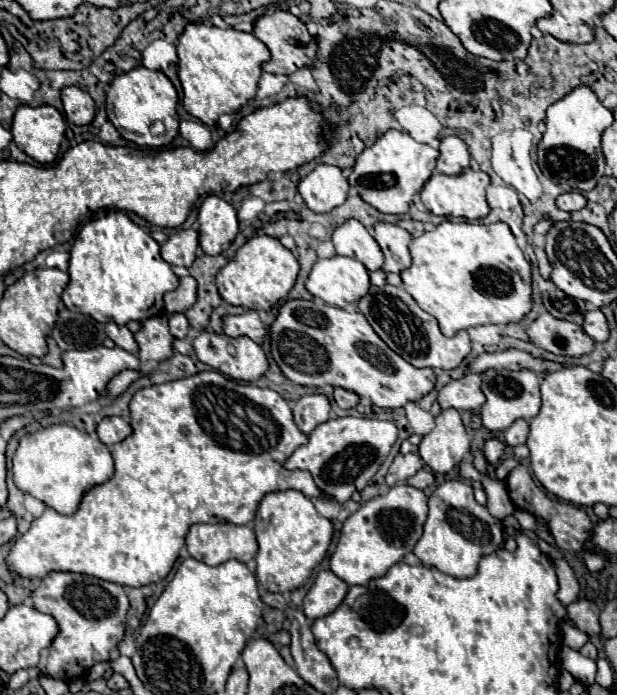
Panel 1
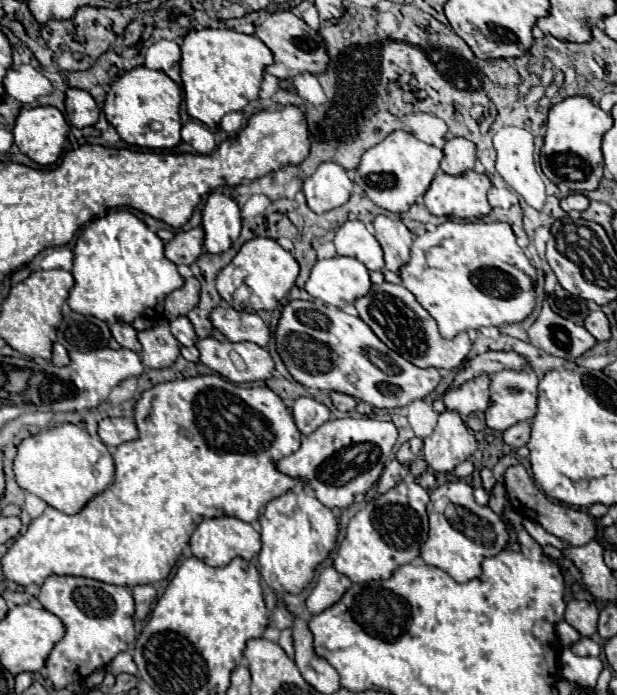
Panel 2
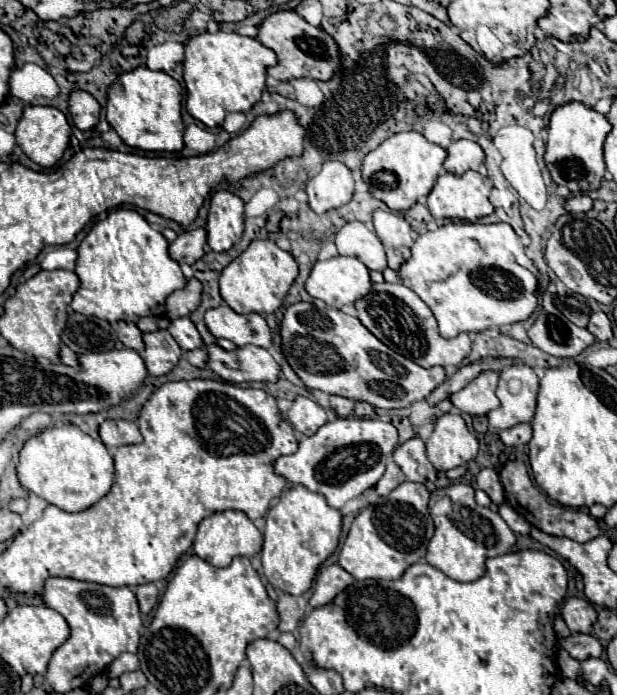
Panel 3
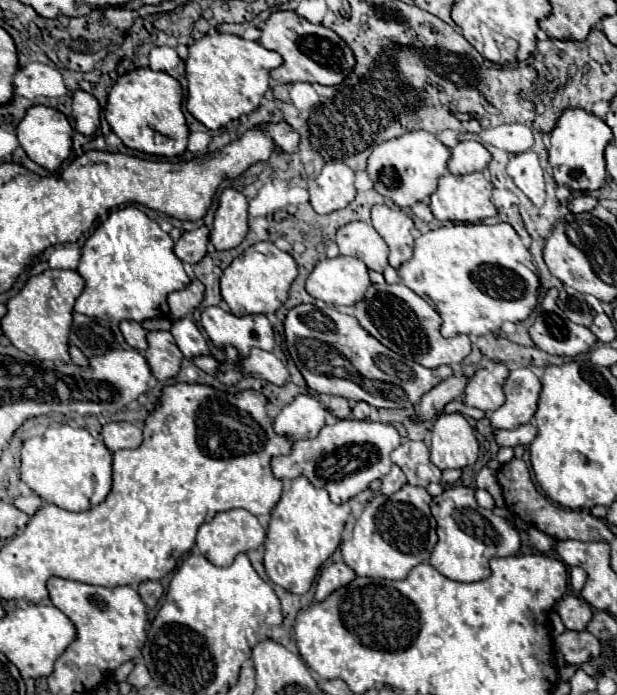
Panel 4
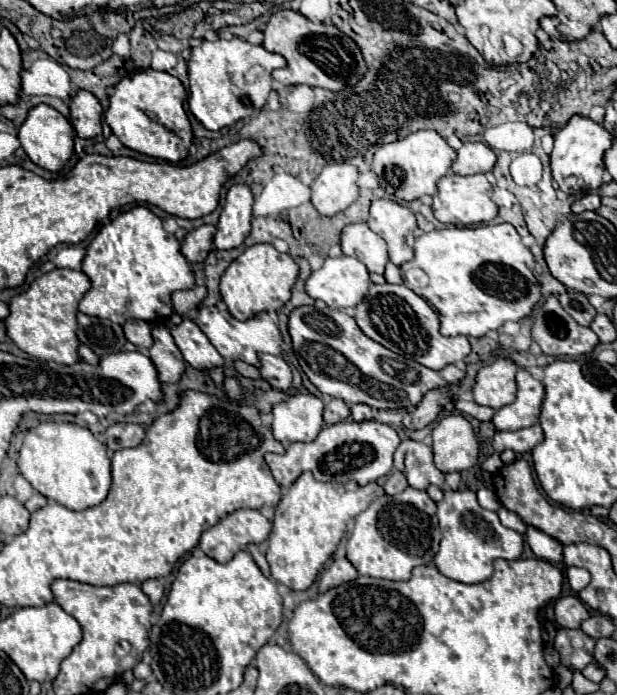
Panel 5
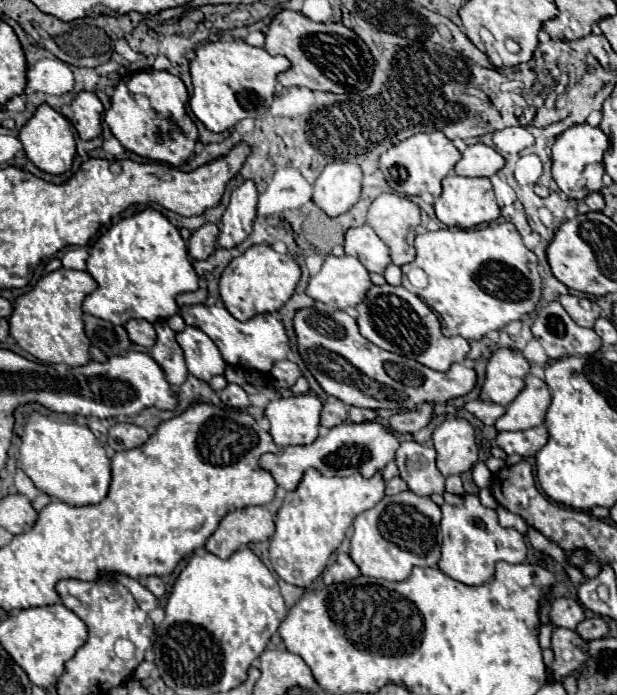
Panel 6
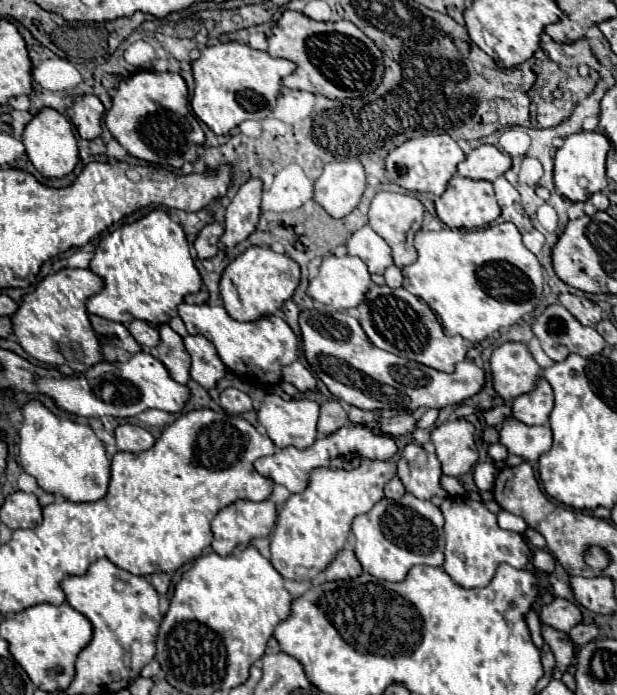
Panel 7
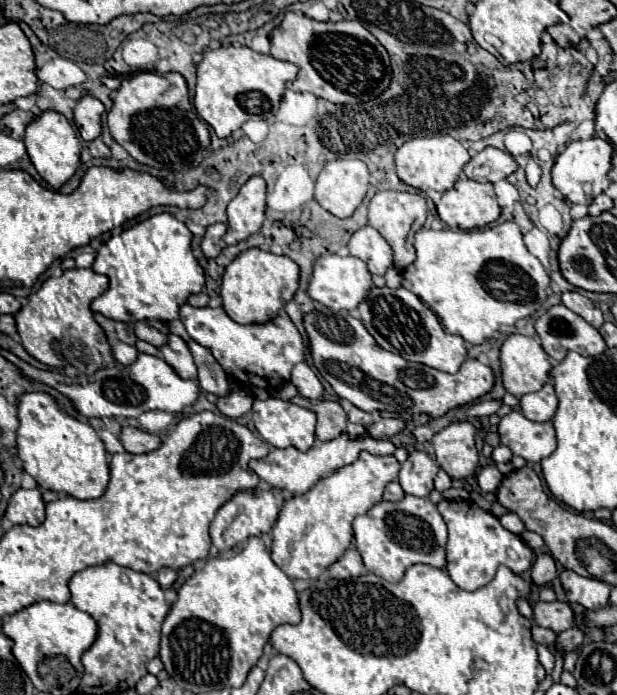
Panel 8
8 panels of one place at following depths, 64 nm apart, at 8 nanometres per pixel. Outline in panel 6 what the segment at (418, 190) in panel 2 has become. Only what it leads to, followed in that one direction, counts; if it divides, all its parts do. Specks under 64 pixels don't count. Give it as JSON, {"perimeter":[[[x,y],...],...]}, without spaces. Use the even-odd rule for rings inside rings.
{"perimeter":[[[430,132],[406,138],[404,142],[384,152],[380,156],[380,170],[384,172],[386,182],[396,194],[420,196],[424,192],[430,192],[432,196],[440,196],[442,180],[448,176],[448,172],[454,168],[458,160],[460,160],[458,148],[446,136],[442,136],[442,132]]]}

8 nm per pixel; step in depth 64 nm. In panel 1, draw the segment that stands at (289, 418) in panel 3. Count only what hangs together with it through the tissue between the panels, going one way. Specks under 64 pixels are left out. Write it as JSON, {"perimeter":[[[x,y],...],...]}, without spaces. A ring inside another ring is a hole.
{"perimeter":[[[310,394],[302,396],[294,408],[294,422],[304,432],[310,434],[318,424],[326,422],[330,418],[330,402],[322,394]]]}

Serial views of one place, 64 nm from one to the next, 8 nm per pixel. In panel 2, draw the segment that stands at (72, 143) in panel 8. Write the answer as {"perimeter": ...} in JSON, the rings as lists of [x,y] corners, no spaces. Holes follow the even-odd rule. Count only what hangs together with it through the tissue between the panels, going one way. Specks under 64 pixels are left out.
{"perimeter":[[[24,106],[14,124],[16,146],[40,166],[52,166],[68,136],[68,122],[58,108]]]}

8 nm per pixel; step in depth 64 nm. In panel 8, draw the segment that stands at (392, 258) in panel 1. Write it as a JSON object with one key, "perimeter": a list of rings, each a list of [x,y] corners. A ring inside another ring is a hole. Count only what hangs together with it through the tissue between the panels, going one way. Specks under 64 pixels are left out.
{"perimeter":[[[384,190],[378,192],[370,204],[368,204],[368,218],[370,218],[370,226],[376,228],[384,240],[390,244],[390,248],[394,250],[394,266],[398,270],[404,270],[408,264],[414,262],[416,252],[414,252],[414,234],[418,228],[424,226],[428,208],[426,208],[426,198],[422,194],[416,192],[396,192],[396,190]]]}

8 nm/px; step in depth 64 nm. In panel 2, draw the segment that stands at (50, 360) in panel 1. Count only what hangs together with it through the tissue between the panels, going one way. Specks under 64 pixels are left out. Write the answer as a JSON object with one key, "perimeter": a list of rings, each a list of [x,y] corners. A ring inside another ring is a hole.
{"perimeter":[[[54,344],[54,356],[52,356],[52,364],[56,366],[66,366],[70,364],[70,356],[68,356],[68,350],[62,346],[62,344]]]}

